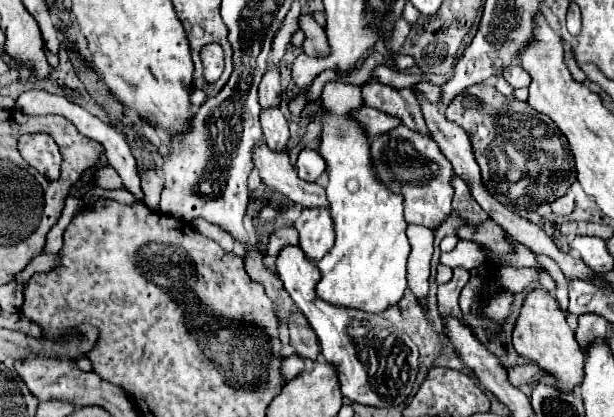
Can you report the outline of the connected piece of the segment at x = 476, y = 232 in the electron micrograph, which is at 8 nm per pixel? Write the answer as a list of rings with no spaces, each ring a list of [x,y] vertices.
[[[486,220],[484,224],[480,224],[478,228],[472,226],[460,226],[458,230],[458,238],[476,242],[480,246],[490,248],[494,254],[504,254],[510,252],[510,246],[504,240],[504,230],[494,222],[494,220]]]

